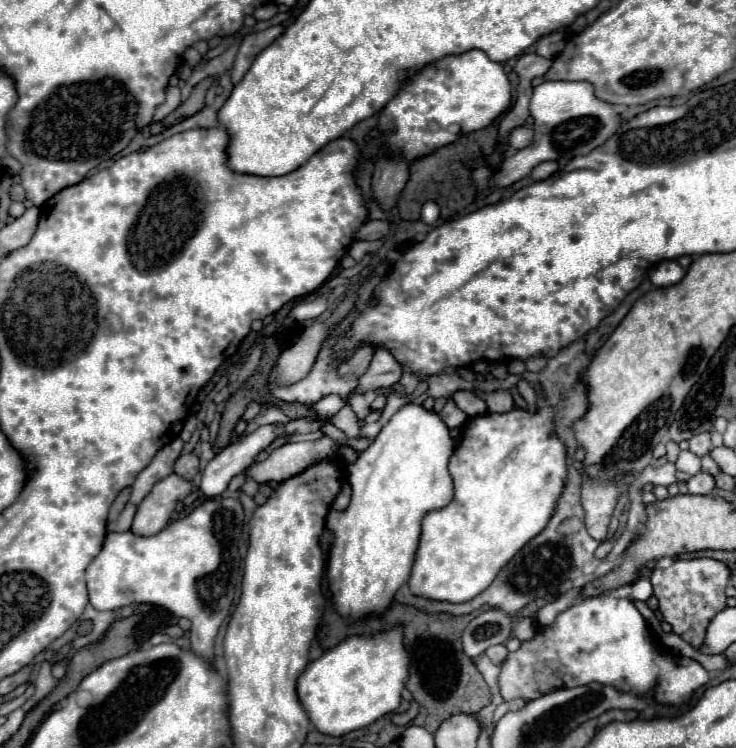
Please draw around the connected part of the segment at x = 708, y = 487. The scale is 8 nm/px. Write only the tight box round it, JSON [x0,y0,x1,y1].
[688,473,714,495]

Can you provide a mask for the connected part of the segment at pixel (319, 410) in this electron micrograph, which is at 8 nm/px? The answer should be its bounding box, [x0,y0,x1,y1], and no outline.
[312,395,348,419]

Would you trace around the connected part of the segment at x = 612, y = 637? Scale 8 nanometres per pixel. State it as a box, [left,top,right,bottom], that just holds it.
[498,593,710,707]

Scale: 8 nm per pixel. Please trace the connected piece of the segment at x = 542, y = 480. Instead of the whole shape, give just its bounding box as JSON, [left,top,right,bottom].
[408,409,566,603]

